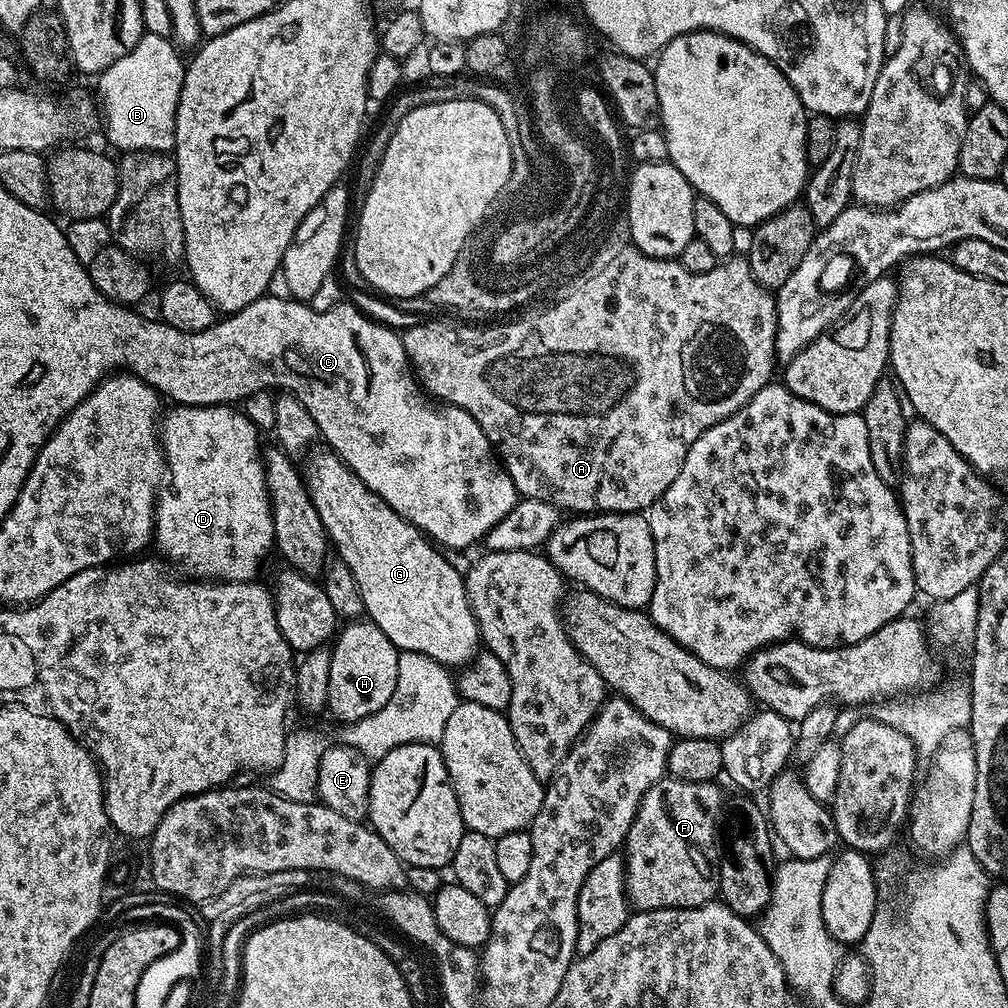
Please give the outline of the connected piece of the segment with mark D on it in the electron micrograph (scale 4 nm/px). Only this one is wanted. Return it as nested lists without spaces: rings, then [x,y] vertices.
[[[177,404],[169,409],[163,413],[158,428],[166,457],[166,486],[161,487],[156,501],[155,547],[160,547],[159,555],[169,565],[177,564],[185,577],[207,578],[212,582],[255,581],[260,563],[276,543],[260,448],[261,429],[243,410],[230,404],[211,404],[205,408]]]

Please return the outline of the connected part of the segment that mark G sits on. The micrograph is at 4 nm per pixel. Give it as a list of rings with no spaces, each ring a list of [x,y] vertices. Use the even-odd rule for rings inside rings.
[[[331,450],[323,451],[313,451],[307,457],[308,493],[322,518],[322,526],[328,534],[331,547],[340,551],[337,552],[339,559],[350,566],[350,574],[354,574],[354,582],[358,582],[358,590],[362,590],[367,619],[376,624],[378,630],[382,630],[382,634],[386,634],[386,638],[390,638],[390,642],[401,652],[426,654],[449,670],[469,664],[475,658],[482,641],[480,628],[476,625],[468,601],[462,572],[444,557],[447,555],[419,528],[402,518],[385,500],[378,498],[378,494],[374,494],[366,482],[362,482],[362,478],[358,478],[358,474],[354,474],[346,462],[342,462],[340,456]]]

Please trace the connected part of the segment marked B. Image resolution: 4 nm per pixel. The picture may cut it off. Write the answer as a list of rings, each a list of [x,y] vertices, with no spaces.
[[[146,32],[134,50],[99,73],[98,102],[102,132],[104,128],[109,142],[117,148],[117,153],[171,153],[175,149],[177,106],[180,104],[186,71],[185,61],[183,58],[181,60],[179,54],[179,49],[170,38]]]

